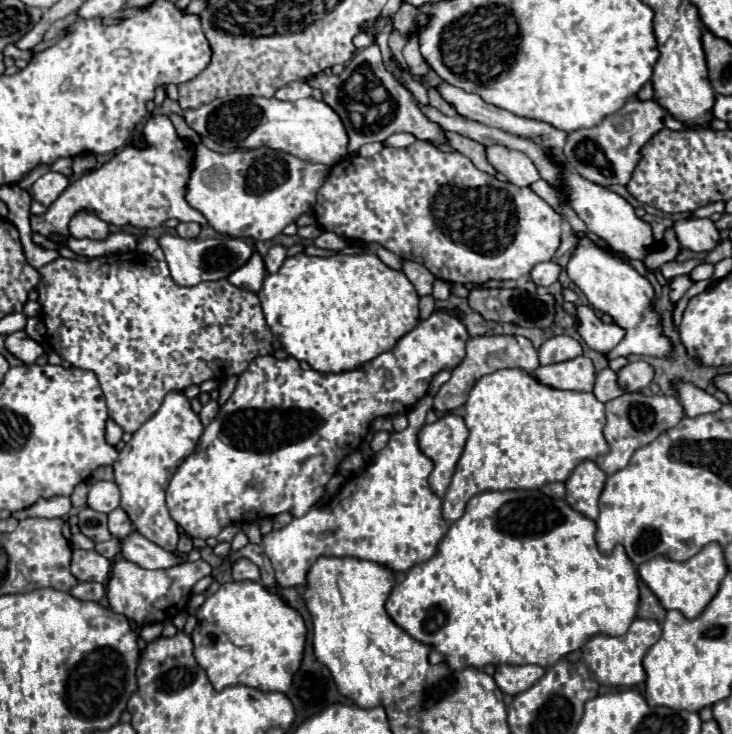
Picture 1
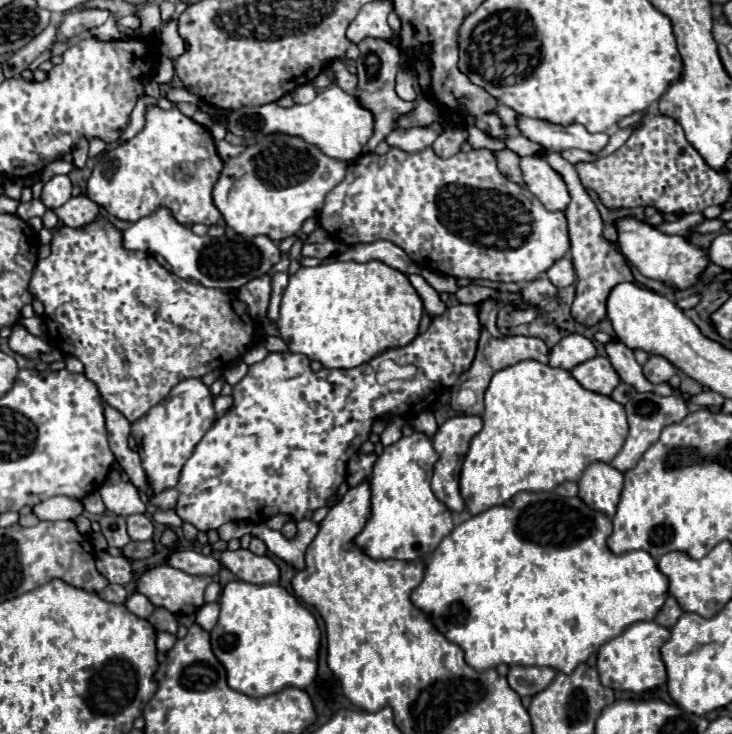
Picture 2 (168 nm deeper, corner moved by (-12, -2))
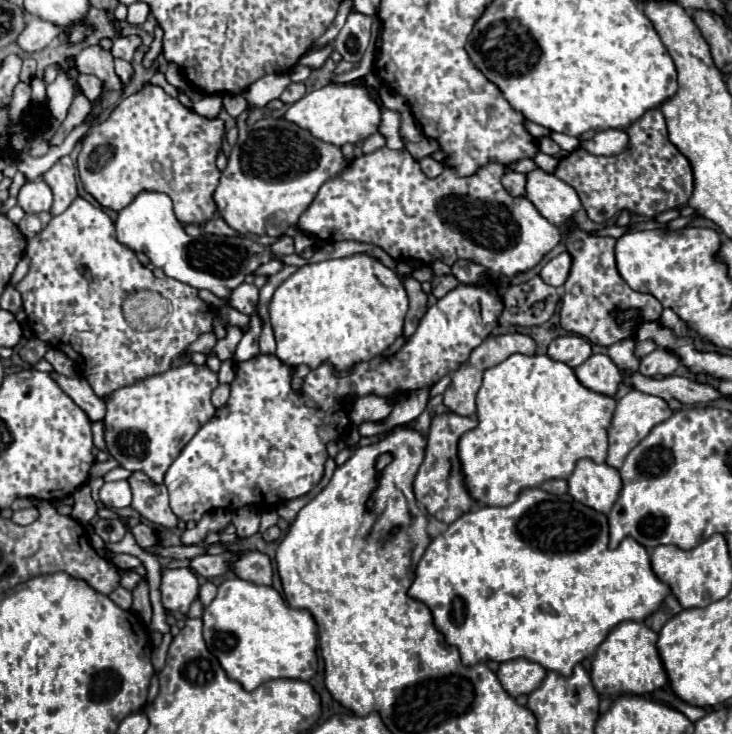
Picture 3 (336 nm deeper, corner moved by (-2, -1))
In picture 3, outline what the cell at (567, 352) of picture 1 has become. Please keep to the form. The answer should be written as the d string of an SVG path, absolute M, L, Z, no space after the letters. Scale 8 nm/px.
M566 335L566 337L556 337L548 345L548 357L554 361L562 361L568 367L578 367L592 355L590 343L580 337L580 335Z

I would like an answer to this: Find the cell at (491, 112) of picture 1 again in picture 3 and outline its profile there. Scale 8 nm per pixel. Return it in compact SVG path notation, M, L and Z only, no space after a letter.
M620 129L598 131L592 139L580 139L580 147L592 155L616 155L628 145L628 135Z

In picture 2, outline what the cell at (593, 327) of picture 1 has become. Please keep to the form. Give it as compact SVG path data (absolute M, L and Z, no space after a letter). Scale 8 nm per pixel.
M610 342L610 344L606 344L606 352L608 352L608 358L610 358L612 366L620 374L622 382L630 384L636 392L654 392L654 394L660 394L660 396L674 394L674 388L668 382L662 382L662 384L648 382L644 378L642 366L634 358L634 352L628 350L622 342Z

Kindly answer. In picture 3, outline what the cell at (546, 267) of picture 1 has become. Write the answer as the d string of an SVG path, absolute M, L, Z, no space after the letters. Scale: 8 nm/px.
M560 253L558 257L550 259L542 271L540 271L540 277L544 279L544 283L552 285L552 287L560 287L564 285L566 277L568 277L568 271L570 271L570 265L572 265L572 259L568 253Z

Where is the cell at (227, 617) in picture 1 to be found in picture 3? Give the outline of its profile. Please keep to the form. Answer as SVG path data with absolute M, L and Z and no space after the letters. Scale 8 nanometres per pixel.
M226 579L218 587L216 599L204 611L204 641L214 657L218 657L222 669L232 681L238 681L246 691L254 691L262 683L272 679L300 679L310 681L316 675L316 623L308 611L292 609L284 603L274 587L256 585L244 579Z

